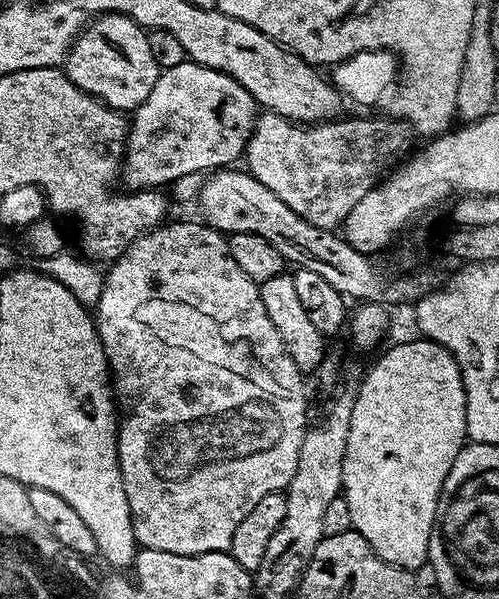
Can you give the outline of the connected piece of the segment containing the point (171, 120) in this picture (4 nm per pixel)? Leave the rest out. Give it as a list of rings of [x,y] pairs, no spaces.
[[[188,59],[170,69],[162,69],[157,74],[155,87],[151,87],[151,95],[147,95],[145,102],[132,114],[129,139],[125,142],[125,155],[121,162],[120,184],[129,191],[160,190],[165,187],[161,185],[172,186],[177,183],[172,181],[180,177],[232,166],[236,162],[233,160],[246,152],[258,116],[257,102],[242,85],[231,79],[231,75]]]

